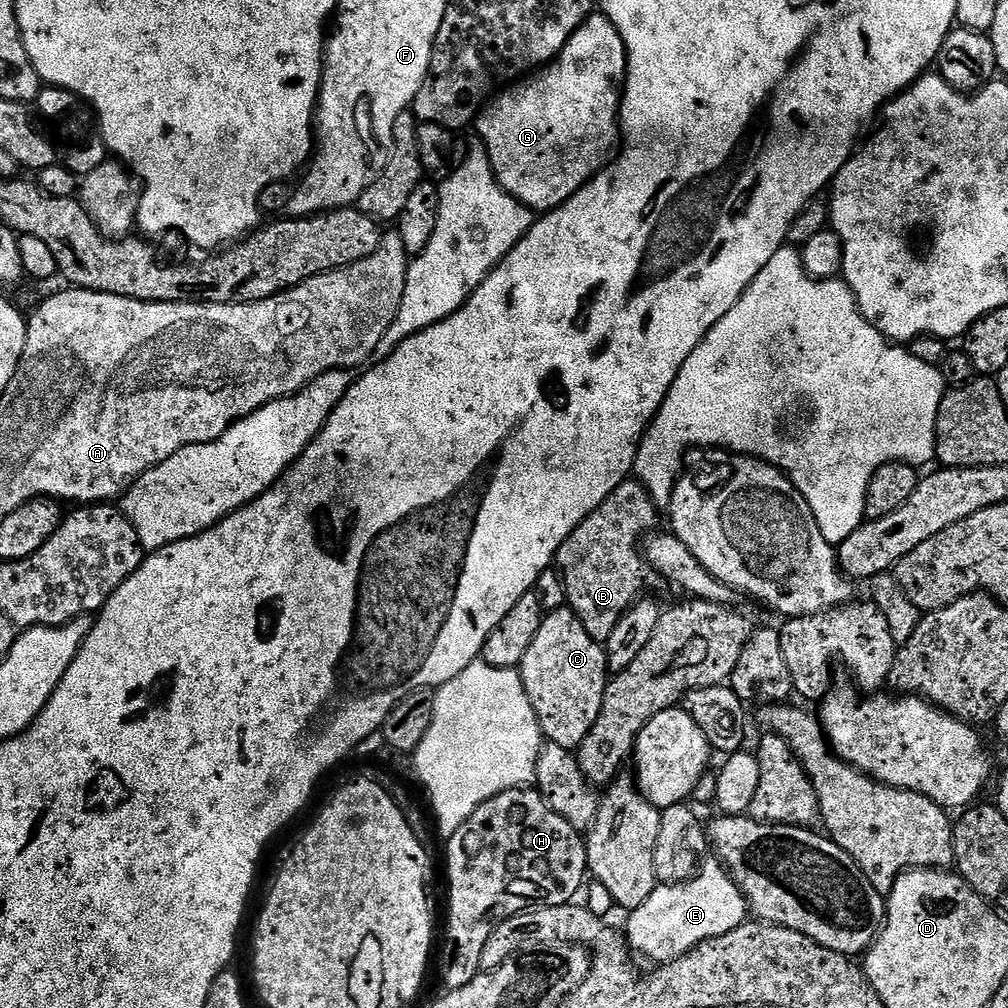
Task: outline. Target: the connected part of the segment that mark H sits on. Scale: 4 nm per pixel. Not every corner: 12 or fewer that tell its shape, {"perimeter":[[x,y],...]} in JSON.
{"perimeter":[[532,786],[446,844],[448,990],[497,924],[573,903],[585,837]]}

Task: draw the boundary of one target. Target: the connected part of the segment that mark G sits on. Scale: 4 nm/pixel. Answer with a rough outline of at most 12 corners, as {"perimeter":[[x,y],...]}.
{"perimeter":[[593,14],[474,121],[553,212],[613,159],[626,46]]}

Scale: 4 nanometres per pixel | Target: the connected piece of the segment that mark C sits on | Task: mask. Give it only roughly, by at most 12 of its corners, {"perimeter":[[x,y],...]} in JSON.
{"perimeter":[[565,606],[518,671],[543,739],[579,748],[610,679]]}

